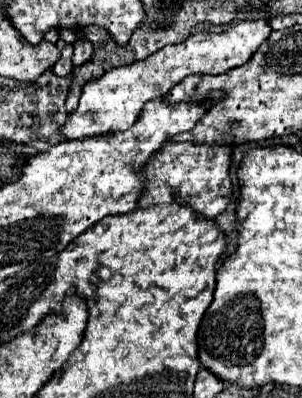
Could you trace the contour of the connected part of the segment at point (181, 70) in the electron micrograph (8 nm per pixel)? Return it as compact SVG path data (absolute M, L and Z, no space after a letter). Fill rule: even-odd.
M265 18L247 20L227 26L227 30L221 34L191 34L185 42L165 46L161 52L137 64L129 64L125 68L111 68L109 72L105 72L105 76L85 84L77 110L71 112L67 116L67 122L61 126L63 138L83 140L129 130L149 100L165 96L175 84L179 84L189 74L225 74L227 70L245 64L261 44L261 40L269 36L269 32L271 28Z

